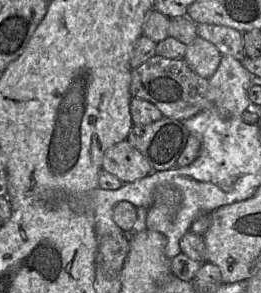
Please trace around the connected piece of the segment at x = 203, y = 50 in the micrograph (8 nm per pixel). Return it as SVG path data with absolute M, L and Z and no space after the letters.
M198 36L186 45L183 58L196 74L208 80L220 64L221 53L214 44Z

